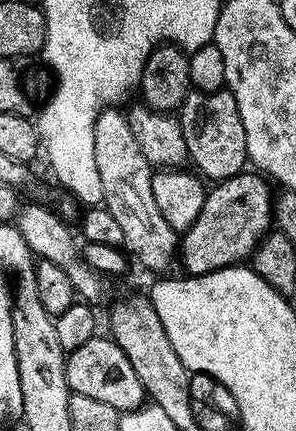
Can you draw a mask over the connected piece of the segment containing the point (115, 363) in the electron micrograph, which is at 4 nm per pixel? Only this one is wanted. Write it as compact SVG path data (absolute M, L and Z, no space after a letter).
M96 335L90 337L81 347L70 350L66 354L65 379L72 393L89 395L89 399L101 399L101 403L109 403L109 407L128 413L144 404L145 394L141 379L137 379L137 371L133 371L133 363L125 351L110 336Z

